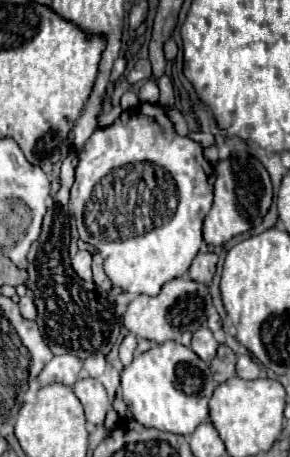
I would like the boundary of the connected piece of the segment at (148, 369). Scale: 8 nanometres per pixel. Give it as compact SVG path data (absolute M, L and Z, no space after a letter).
M168 340L166 344L152 344L152 348L132 360L130 366L122 372L122 398L132 412L134 420L138 420L146 428L156 428L162 432L190 436L194 428L208 422L208 400L214 392L216 384L212 372L204 360L200 360L190 348Z

